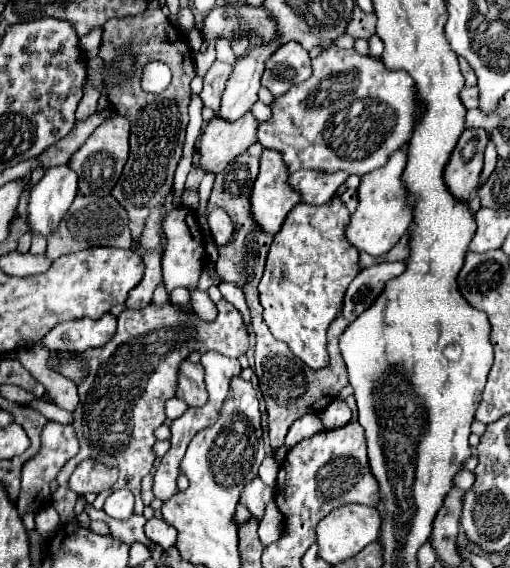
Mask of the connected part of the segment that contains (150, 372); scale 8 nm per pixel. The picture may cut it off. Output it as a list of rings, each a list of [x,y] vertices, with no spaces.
[[[225,299],[217,303],[217,311],[219,313],[213,321],[203,321],[199,319],[199,315],[187,313],[183,307],[175,307],[173,303],[167,303],[165,307],[157,307],[155,303],[149,303],[143,309],[125,309],[119,315],[119,327],[113,339],[107,341],[103,347],[83,353],[83,359],[87,359],[87,365],[89,365],[89,377],[85,379],[85,383],[77,387],[81,403],[73,411],[73,417],[75,417],[73,427],[81,443],[81,451],[79,455],[71,459],[71,463],[91,457],[97,461],[105,461],[107,465],[119,467],[121,473],[113,487],[127,487],[133,493],[135,514],[142,514],[145,508],[141,499],[141,480],[153,467],[153,461],[155,461],[153,445],[157,443],[155,429],[165,421],[165,411],[163,411],[165,401],[175,397],[177,371],[179,371],[181,361],[187,359],[189,353],[195,349],[199,353],[217,351],[225,357],[241,357],[249,349],[249,333],[247,333],[243,315]]]

